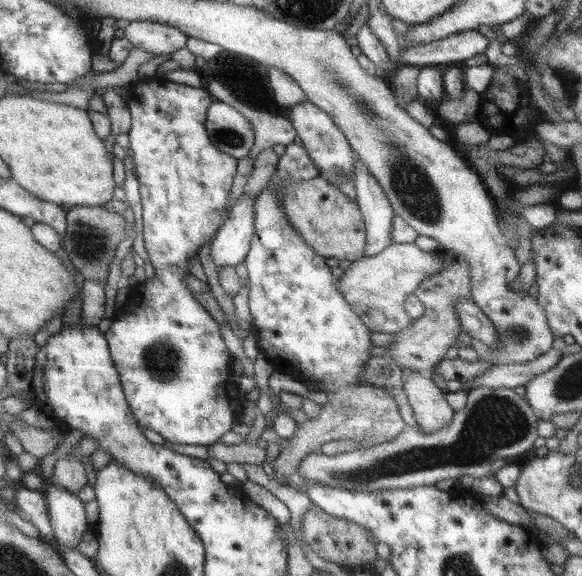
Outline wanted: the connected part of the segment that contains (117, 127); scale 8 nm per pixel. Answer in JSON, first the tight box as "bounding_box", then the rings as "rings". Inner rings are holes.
{"bounding_box":[102,86,130,158],"rings":[[[107,86],[107,91],[103,93],[102,101],[107,110],[106,117],[110,121],[109,135],[103,139],[103,146],[112,158],[112,148],[117,134],[125,134],[130,129],[130,112],[126,101],[121,99],[111,87]]]}

